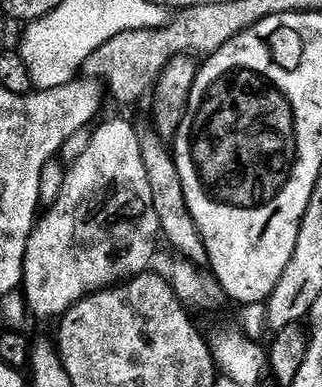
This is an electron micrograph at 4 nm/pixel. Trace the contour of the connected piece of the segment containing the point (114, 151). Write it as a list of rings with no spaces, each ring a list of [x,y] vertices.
[[[111,120],[92,131],[89,150],[66,169],[61,198],[57,198],[55,205],[46,209],[45,215],[36,223],[25,250],[21,290],[36,317],[62,317],[79,300],[92,296],[94,292],[102,292],[104,288],[114,288],[152,267],[155,239],[159,240],[161,235],[142,162],[140,137],[129,121]]]

